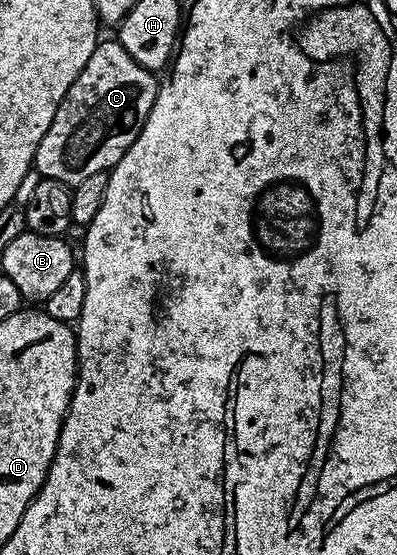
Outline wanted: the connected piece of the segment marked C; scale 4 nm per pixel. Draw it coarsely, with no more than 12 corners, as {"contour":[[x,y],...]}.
{"contour":[[99,42],[34,154],[67,185],[109,172],[158,96]]}

